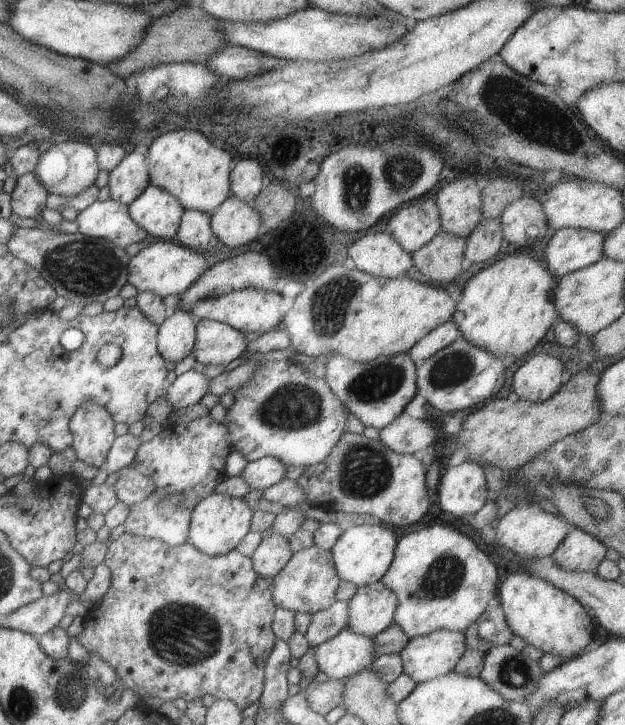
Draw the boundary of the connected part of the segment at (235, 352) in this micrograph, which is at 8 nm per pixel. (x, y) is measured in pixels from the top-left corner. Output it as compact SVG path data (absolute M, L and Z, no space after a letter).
M198 319L195 321L197 337L193 355L203 365L226 367L232 360L242 356L247 344L245 334L226 323Z

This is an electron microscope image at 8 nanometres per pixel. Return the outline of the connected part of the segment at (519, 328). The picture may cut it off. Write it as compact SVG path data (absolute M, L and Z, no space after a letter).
M518 250L516 254L478 272L465 284L462 300L457 304L456 312L451 318L457 324L462 338L478 348L494 353L509 364L538 346L559 315L553 299L558 278L544 264L544 258L537 260L538 256L535 254L533 250Z

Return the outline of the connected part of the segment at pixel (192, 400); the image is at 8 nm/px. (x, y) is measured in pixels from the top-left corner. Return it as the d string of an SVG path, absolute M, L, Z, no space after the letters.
M192 368L176 377L174 382L167 387L165 397L173 409L186 408L198 403L208 393L209 384L210 379L205 374Z

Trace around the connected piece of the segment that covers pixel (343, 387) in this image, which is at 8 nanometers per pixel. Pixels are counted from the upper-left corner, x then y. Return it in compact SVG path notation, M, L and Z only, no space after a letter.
M408 353L382 355L365 363L332 355L324 362L325 379L332 392L342 401L346 410L351 411L366 427L381 429L388 426L405 411L405 406L417 394L417 368Z

